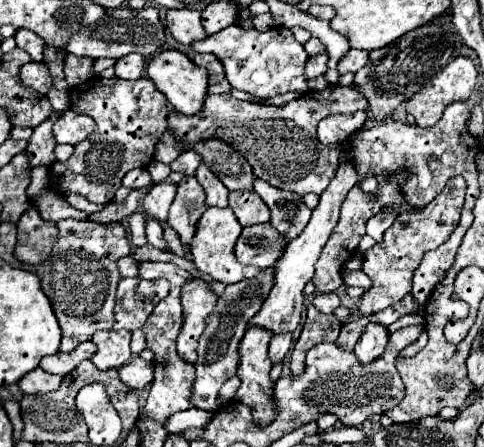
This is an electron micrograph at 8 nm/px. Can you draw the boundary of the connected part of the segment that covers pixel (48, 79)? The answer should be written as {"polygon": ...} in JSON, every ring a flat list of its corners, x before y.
{"polygon":[[28,62,24,68,20,68,20,78,24,86,36,88,40,94,48,94,52,90,52,76,48,72,48,66,44,62]]}

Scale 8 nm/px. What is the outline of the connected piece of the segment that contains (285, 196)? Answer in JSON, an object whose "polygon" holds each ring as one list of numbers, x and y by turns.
{"polygon":[[256,178,254,190,270,208,270,224,282,234,284,244,290,244,306,228,312,210,308,210,308,206,302,202,298,194,272,188,264,180]]}

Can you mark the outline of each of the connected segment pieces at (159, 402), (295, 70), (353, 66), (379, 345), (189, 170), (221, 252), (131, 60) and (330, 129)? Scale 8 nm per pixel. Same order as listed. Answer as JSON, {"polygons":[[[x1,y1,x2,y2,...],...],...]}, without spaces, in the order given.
{"polygons":[[[142,262,140,264,140,278,146,280,158,280,158,278,166,278,170,282,170,294,154,308,152,316,148,318,148,322,142,326,142,330,146,332,146,342,148,348,154,352,154,382,150,386,150,394,144,406,144,416,164,424,172,414,182,412,182,410,190,410,192,408,192,386,196,380,194,374,194,366,188,366,188,362,184,362,178,352,176,352,176,336,182,328,182,304,180,304,180,294,182,294,182,286,190,280,190,272,174,266,174,264,164,264,164,262]],[[232,24,204,40,194,40,192,42,194,52,212,52,222,60,226,68,226,76,230,86,248,92,260,100,272,98,276,94,284,92,298,92,304,94,308,92,306,76,304,76,304,64,308,60,308,54,300,42,292,36,288,28,268,28,266,32,258,30,244,30,238,24]],[[350,48,344,58,338,62,338,72,346,74,346,72,358,72,364,64,368,64,368,52,366,50,354,50]],[[370,322,370,324,364,328,360,340,356,342,354,352,356,352,356,356,358,356,358,360,360,360,362,364,368,364,368,362,376,360,376,358,384,352,386,342,388,342,388,328,382,326,382,324]],[[186,150,186,152,182,152,172,164,170,164,170,168,174,170,174,172,182,172,182,174,186,174,186,176,192,176,194,172,196,172,196,168,200,166,200,156,196,156,196,152,194,150]],[[208,208,204,212,204,216,200,218,200,224,198,224,196,236,192,240,192,248,190,248,196,268,202,274,208,274,222,284,234,284,234,282,257,276,260,268,240,264,234,256,234,246,236,246,240,232,242,232,242,226,240,226,240,222,236,220,236,216,230,208]],[[128,54,128,56,120,58,114,68,116,68,116,76,118,76,118,78,138,80,138,78,142,78,142,74,144,74,146,62,144,62,144,56,140,56,140,54]],[[356,112,356,114,332,114,324,118,318,124,318,140,322,144,340,144,340,140,346,140,352,132,360,130,366,126,366,112]]]}

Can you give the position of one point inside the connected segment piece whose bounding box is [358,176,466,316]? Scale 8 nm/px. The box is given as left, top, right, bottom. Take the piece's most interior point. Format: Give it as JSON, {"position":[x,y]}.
{"position":[391,264]}

